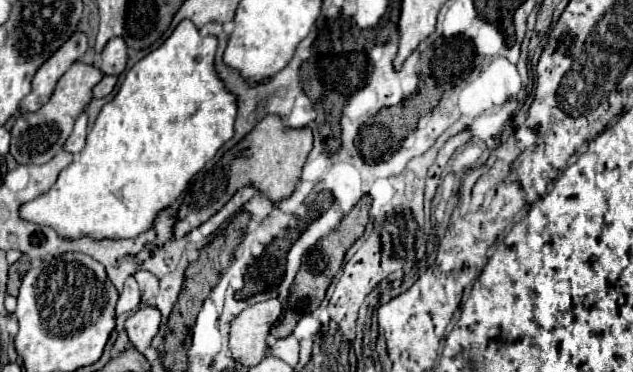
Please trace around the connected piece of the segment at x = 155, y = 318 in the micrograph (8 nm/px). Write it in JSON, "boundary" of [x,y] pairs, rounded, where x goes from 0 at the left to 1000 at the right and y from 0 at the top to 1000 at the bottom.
{"boundary":[[[231,820],[199,858],[199,895],[218,944],[237,933],[243,901],[250,895],[250,879],[253,879],[253,836],[246,825]]]}

